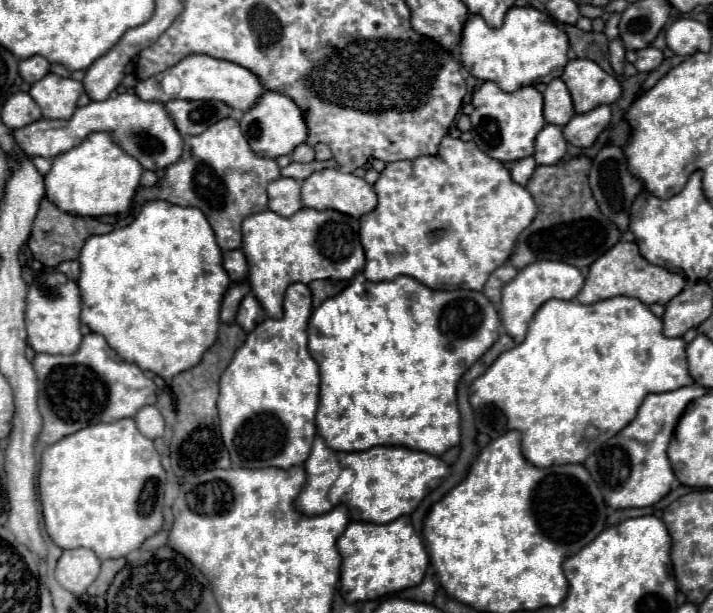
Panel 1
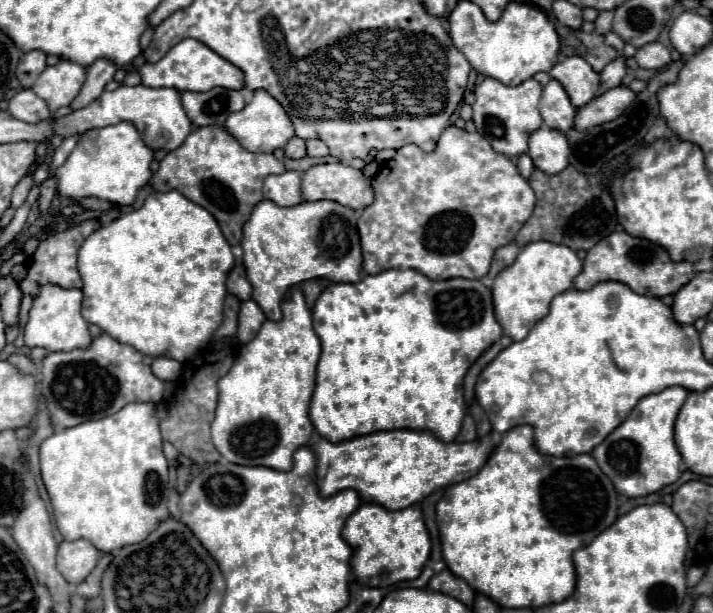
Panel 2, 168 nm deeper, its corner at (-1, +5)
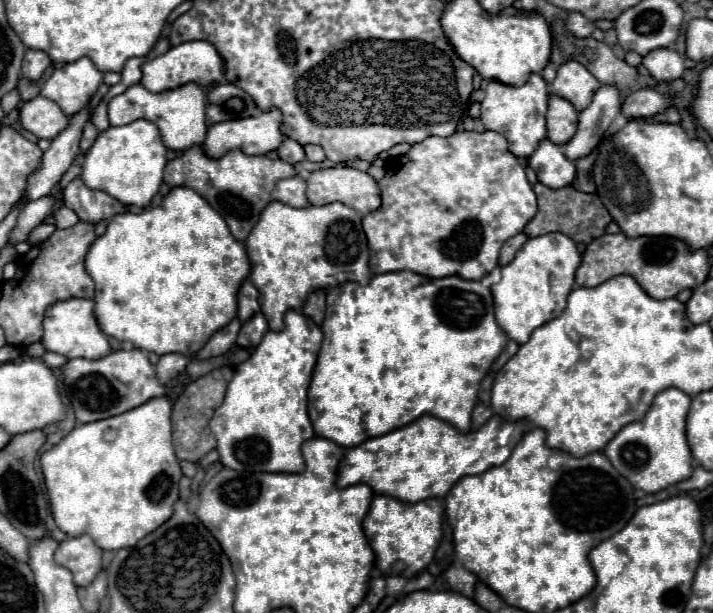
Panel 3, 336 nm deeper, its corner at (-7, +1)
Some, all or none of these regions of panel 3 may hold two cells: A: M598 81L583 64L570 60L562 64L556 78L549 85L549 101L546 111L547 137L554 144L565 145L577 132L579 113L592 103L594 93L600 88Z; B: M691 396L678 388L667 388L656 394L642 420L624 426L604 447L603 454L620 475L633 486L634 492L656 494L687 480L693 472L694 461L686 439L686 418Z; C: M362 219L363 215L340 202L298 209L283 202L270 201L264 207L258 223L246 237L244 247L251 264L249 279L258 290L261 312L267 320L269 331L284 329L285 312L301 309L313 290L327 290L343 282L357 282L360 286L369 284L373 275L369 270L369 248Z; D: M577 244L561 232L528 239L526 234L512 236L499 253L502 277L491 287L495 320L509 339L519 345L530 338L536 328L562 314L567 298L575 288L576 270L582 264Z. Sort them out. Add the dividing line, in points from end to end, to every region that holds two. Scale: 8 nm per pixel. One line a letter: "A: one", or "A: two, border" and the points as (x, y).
A: two, border (550, 94), (556, 93), (564, 97), (579, 112)
B: one
C: one
D: two, border (528, 239), (514, 257), (501, 267)

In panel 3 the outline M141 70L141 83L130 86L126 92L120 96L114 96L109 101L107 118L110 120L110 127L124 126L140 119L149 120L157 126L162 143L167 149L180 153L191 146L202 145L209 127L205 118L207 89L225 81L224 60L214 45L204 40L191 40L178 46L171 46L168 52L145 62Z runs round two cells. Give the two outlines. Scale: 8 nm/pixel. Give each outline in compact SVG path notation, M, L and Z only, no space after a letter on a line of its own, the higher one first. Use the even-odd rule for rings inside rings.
M191 40L178 46L171 46L168 52L145 62L141 70L142 86L155 93L174 90L174 88L189 83L210 89L210 87L225 81L225 64L222 56L220 56L214 45L204 40Z
M142 83L130 86L120 96L114 96L107 108L110 127L124 126L136 120L149 120L160 131L162 143L167 149L182 152L194 145L202 145L208 127L205 118L207 89L198 84L189 83L164 92L150 92Z

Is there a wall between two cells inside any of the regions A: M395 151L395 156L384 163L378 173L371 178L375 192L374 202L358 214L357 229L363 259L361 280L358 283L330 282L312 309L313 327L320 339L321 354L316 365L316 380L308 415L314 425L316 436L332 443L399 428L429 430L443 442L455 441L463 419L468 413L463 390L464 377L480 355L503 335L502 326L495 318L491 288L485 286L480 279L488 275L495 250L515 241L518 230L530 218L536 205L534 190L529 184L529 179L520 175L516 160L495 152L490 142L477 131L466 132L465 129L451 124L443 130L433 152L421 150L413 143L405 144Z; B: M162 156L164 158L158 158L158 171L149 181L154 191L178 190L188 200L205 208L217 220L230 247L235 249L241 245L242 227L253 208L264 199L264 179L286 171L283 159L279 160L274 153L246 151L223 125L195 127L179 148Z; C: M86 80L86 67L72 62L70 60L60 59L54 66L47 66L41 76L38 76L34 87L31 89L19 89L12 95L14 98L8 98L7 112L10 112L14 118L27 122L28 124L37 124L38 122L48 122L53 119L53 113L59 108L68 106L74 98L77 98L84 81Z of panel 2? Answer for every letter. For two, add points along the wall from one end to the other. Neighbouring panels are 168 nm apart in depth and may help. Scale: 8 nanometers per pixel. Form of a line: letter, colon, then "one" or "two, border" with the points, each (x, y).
A: two, border (362, 274), (404, 267), (417, 270), (436, 280), (450, 277), (479, 279)
B: one
C: two, border (31, 88), (45, 102), (52, 113)

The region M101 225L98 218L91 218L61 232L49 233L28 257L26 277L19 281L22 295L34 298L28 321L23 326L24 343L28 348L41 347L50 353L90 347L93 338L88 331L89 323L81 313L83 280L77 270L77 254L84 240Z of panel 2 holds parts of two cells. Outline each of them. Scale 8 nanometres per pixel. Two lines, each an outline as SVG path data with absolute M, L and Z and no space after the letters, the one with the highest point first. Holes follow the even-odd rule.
M91 218L77 225L72 224L71 228L66 228L61 232L49 233L45 240L41 240L34 254L28 257L26 277L19 281L22 295L36 297L42 286L47 286L47 284L58 285L64 289L83 288L83 280L77 270L78 250L82 247L84 240L101 225L98 218Z
M58 285L42 286L36 297L33 297L32 307L28 314L28 321L23 326L25 346L45 348L47 352L69 352L74 349L89 348L93 341L90 336L89 323L81 313L83 302L82 289L64 289Z

